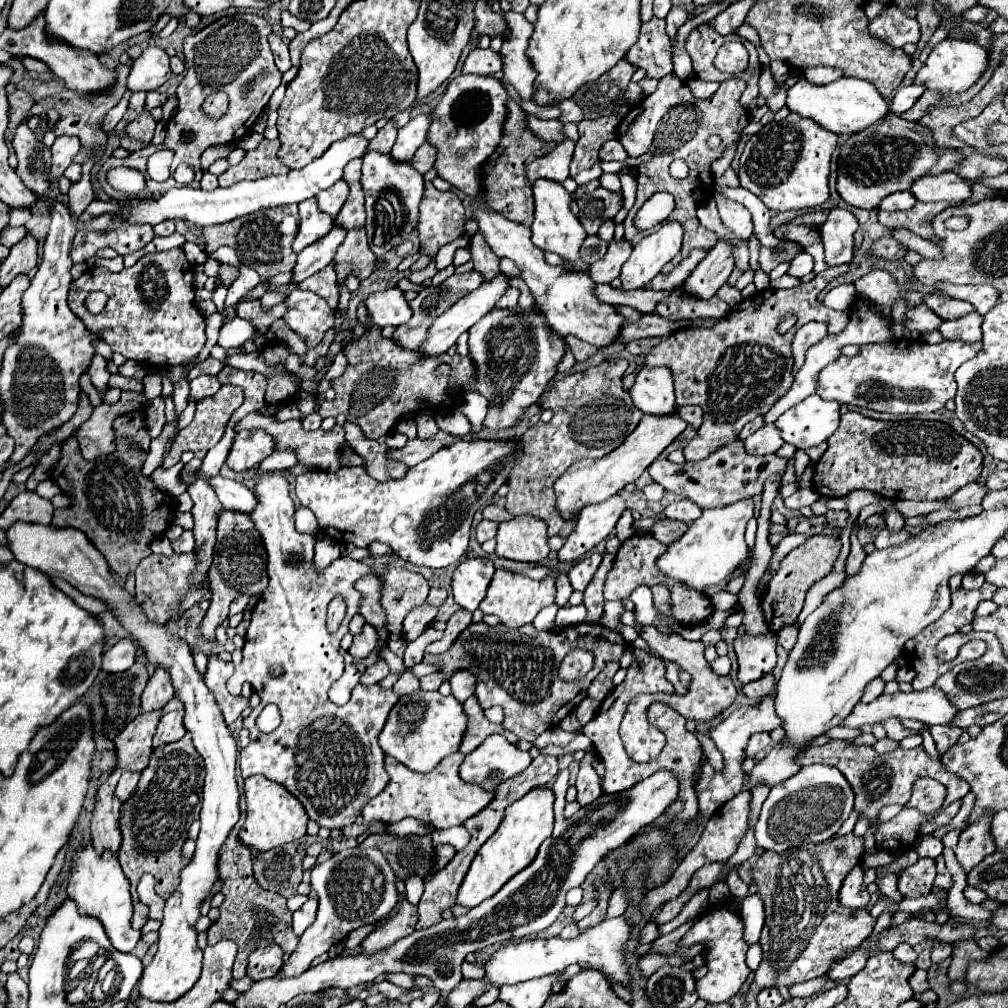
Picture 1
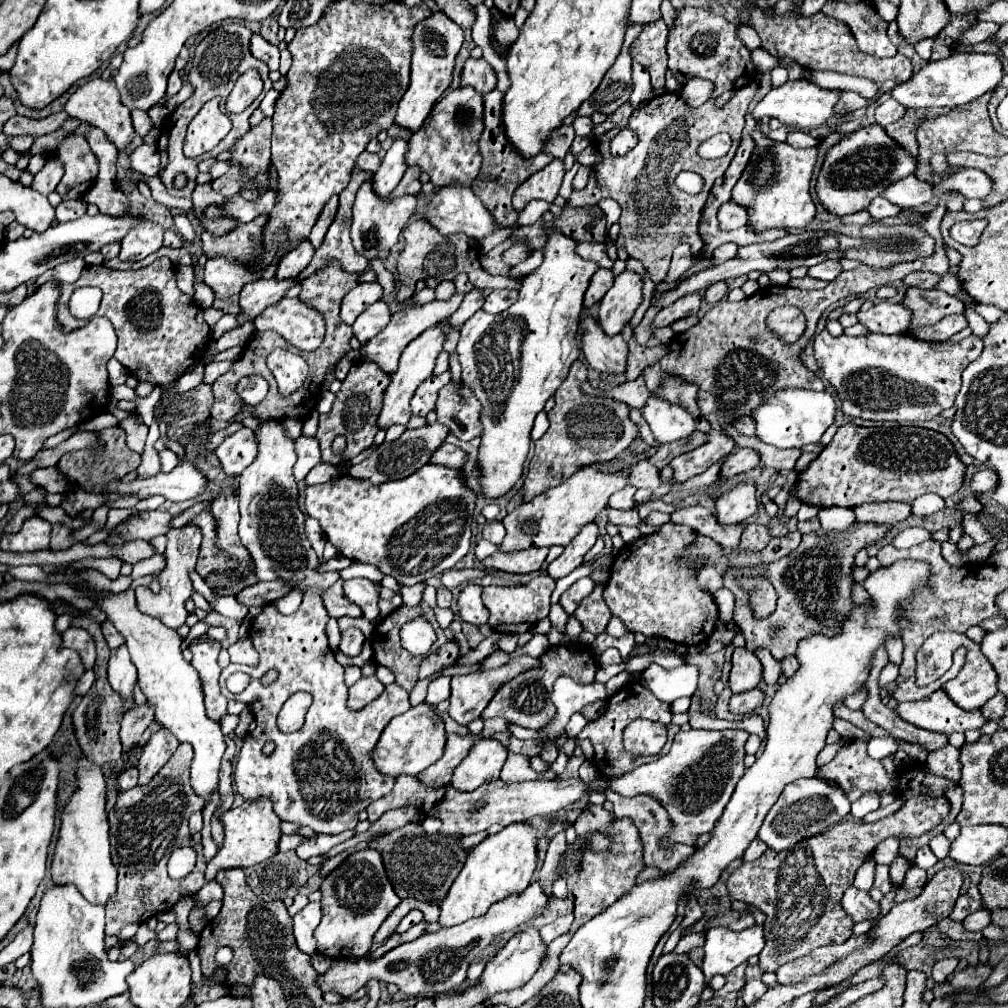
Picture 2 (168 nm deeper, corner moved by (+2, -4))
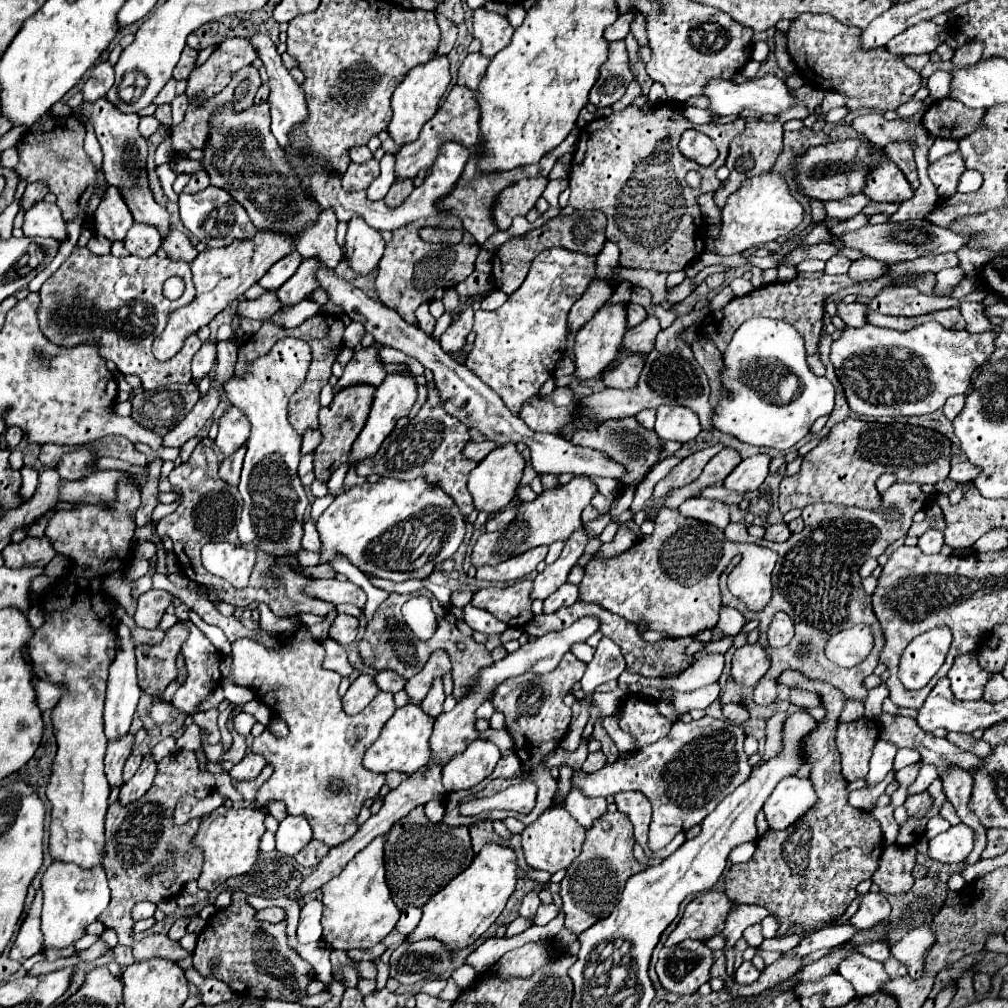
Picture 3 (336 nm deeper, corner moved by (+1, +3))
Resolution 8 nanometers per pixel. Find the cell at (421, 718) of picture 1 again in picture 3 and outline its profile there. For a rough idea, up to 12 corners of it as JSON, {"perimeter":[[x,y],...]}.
{"perimeter":[[406,705],[368,747],[364,767],[412,775],[430,759],[434,719]]}

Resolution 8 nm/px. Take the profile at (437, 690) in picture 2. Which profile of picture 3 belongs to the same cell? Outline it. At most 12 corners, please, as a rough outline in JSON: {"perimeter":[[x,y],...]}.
{"perimeter":[[434,679],[434,687],[422,701],[422,709],[430,717],[442,713],[444,685]]}

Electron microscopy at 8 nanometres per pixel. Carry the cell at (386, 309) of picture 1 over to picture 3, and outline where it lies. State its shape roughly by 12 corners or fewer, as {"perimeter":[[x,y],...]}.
{"perimeter":[[352,321],[344,331],[344,345],[356,347],[366,333],[364,325]]}

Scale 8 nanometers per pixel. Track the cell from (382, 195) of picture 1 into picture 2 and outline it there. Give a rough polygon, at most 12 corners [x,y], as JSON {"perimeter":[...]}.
{"perimeter":[[365,182],[351,242],[367,260],[397,244],[415,196],[381,200]]}

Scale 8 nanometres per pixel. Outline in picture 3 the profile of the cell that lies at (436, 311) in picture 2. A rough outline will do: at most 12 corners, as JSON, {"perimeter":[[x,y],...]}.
{"perimeter":[[382,345],[354,351],[338,379],[336,391],[356,383],[380,385],[386,367]]}

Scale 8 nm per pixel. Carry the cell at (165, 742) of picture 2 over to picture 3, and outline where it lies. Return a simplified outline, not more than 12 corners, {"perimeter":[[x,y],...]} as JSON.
{"perimeter":[[150,753],[122,785],[120,801],[136,801],[150,789],[158,763]]}

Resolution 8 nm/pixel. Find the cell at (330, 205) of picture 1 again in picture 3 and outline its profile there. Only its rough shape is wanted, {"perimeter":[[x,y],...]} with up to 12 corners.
{"perimeter":[[322,209],[296,243],[302,257],[330,269],[342,259],[332,209]]}

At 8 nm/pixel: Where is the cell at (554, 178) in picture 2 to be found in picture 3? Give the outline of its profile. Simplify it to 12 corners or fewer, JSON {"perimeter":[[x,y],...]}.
{"perimeter":[[548,177],[522,179],[494,203],[494,219],[508,229],[542,197]]}

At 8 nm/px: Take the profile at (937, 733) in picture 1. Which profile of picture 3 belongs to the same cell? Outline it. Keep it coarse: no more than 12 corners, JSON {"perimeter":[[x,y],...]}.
{"perimeter":[[966,769],[942,773],[944,793],[962,823],[978,835],[966,859],[976,863],[986,845],[986,827],[968,809],[972,775]]}

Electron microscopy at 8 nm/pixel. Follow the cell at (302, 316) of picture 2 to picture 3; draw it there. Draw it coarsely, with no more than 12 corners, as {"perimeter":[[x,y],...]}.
{"perimeter":[[274,293],[238,303],[242,317],[266,321],[282,307]]}

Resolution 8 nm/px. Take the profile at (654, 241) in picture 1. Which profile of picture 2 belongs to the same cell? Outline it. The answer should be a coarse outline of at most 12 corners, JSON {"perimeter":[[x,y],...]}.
{"perimeter":[[623,272],[599,304],[607,336],[623,332],[643,300],[641,276]]}

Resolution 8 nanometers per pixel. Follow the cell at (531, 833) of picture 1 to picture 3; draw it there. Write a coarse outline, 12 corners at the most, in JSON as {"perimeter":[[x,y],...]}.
{"perimeter":[[488,841],[424,907],[410,941],[474,943],[516,889],[516,851]]}

